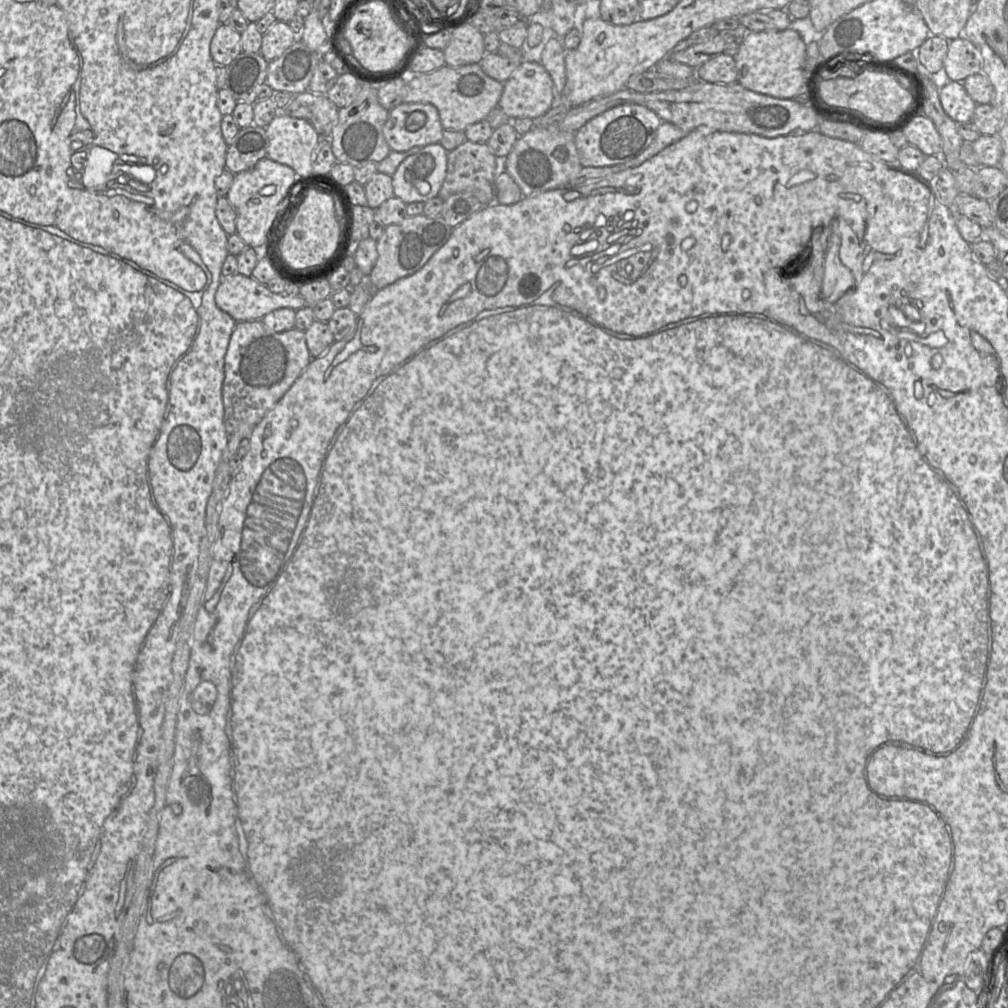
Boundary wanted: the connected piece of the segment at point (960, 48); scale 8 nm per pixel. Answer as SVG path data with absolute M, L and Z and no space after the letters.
M962 35L950 40L943 71L955 82L962 82L970 75L982 73L979 50Z

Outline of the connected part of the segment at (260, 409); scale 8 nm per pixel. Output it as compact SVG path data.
M261 320L237 322L224 359L222 399L224 425L228 436L236 432L241 423L255 428L286 394L311 361L312 356L306 344L305 332L296 328L280 333L270 332Z

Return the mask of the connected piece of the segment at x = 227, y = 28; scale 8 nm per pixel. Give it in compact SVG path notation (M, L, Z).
M228 23L220 24L210 44L214 62L218 66L228 66L241 52L241 33Z

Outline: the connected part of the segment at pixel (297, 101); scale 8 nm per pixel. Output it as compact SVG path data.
M308 91L294 95L291 102L280 112L284 115L308 120L320 138L330 138L338 120L339 108L326 94Z

